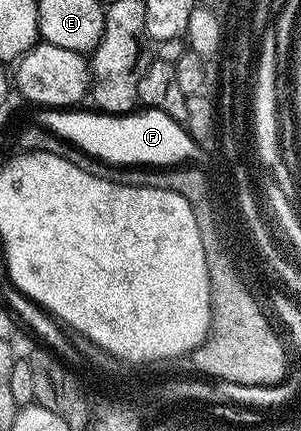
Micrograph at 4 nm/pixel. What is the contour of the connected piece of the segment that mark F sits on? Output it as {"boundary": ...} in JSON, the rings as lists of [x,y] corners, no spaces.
{"boundary":[[[93,109],[81,110],[42,110],[40,126],[46,131],[53,132],[66,143],[78,147],[80,151],[86,151],[87,154],[110,163],[148,165],[154,169],[169,167],[169,162],[173,159],[173,149],[179,147],[175,141],[177,141],[177,130],[182,124],[173,120],[167,113],[154,109],[141,109],[128,115],[106,115]]]}

